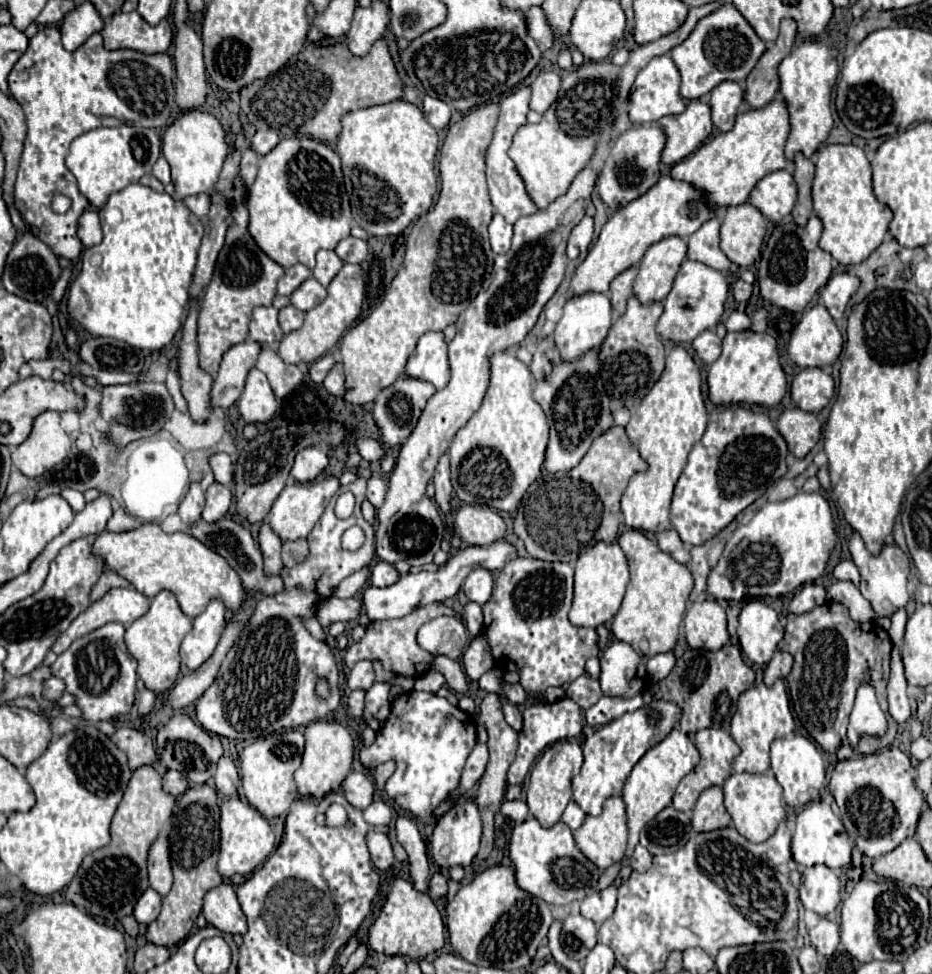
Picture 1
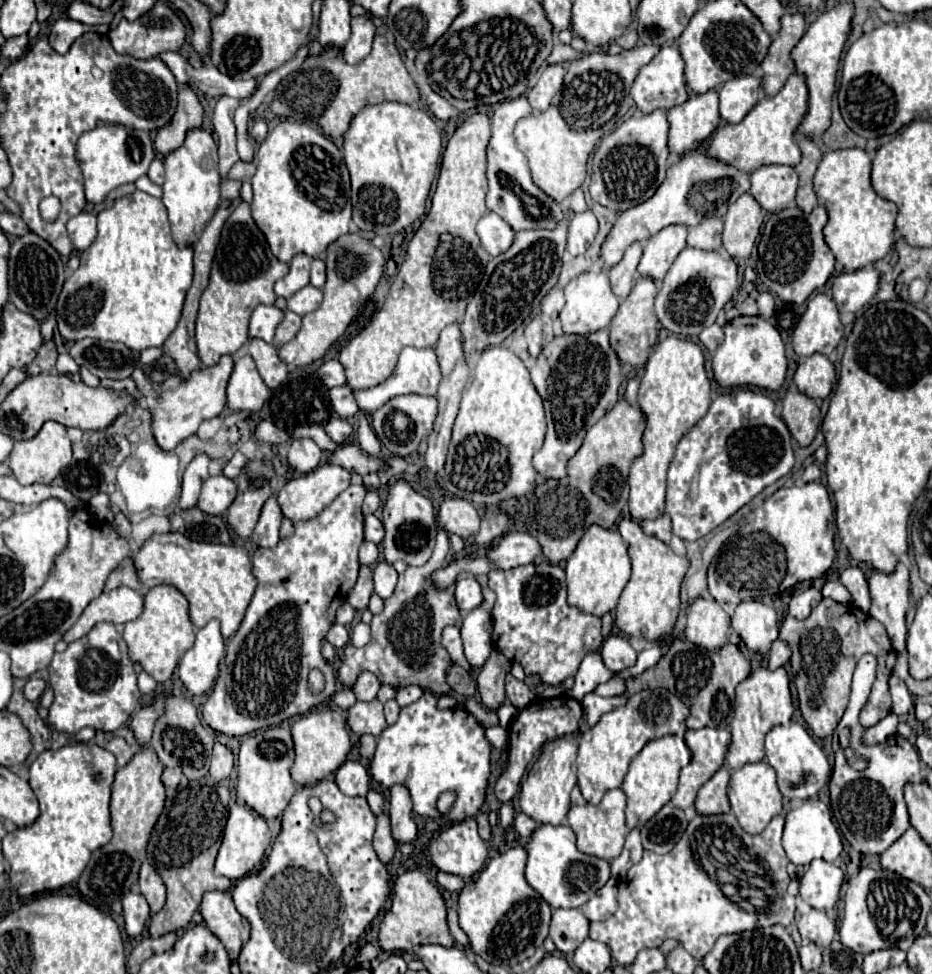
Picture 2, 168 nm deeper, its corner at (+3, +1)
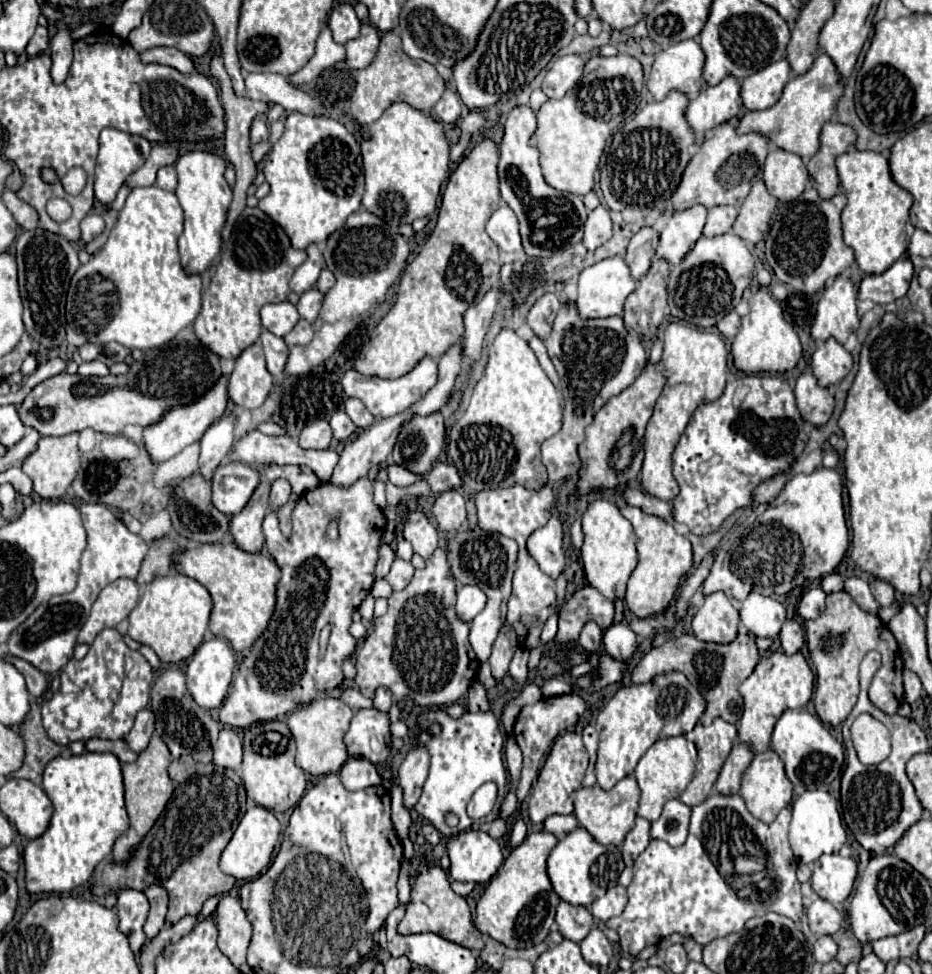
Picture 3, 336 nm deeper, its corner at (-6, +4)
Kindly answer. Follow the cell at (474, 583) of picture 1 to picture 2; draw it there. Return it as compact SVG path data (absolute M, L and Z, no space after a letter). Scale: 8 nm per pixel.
M462 575L458 581L456 581L456 605L462 613L466 611L472 611L474 607L480 605L482 601L482 589L480 589L480 583L472 577L472 575Z

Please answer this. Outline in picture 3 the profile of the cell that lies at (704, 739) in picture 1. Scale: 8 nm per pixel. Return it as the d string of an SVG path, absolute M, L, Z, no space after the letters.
M715 718L711 726L703 726L700 722L686 734L688 740L695 742L699 750L699 760L695 766L695 776L681 794L681 802L687 806L701 804L709 792L713 790L713 784L717 780L717 774L721 766L725 764L725 758L729 756L735 740L737 740L737 728L735 724L725 722L723 718Z

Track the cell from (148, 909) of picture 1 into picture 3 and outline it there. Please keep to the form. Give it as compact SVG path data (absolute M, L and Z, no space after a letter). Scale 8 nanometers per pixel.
M121 890L117 898L119 930L129 938L131 950L137 954L145 938L145 918L149 914L149 900L141 890Z

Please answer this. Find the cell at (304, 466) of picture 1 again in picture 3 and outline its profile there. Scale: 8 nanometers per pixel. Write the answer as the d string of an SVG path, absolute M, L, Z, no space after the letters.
M325 420L305 426L299 436L299 446L305 450L309 450L309 448L323 450L323 448L329 448L329 444L331 444L331 428L329 428L329 422L325 422Z

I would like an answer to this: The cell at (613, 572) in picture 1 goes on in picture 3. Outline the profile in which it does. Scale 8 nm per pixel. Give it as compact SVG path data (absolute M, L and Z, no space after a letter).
M597 500L589 504L587 512L583 514L583 534L585 542L581 548L581 560L583 560L585 580L593 588L597 588L607 600L611 602L623 600L627 580L637 566L637 548L635 548L637 538L631 522L625 520L619 508L609 500Z

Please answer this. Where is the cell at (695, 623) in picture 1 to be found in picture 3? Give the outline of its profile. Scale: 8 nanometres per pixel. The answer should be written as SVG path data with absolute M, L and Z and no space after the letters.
M723 592L705 596L703 606L693 618L693 634L703 642L729 644L737 636L739 612Z

